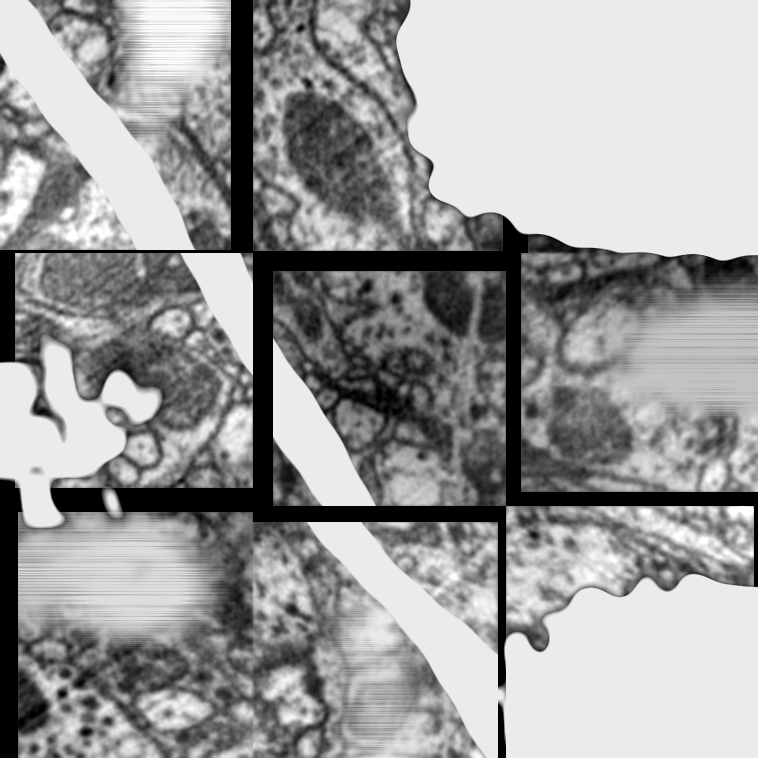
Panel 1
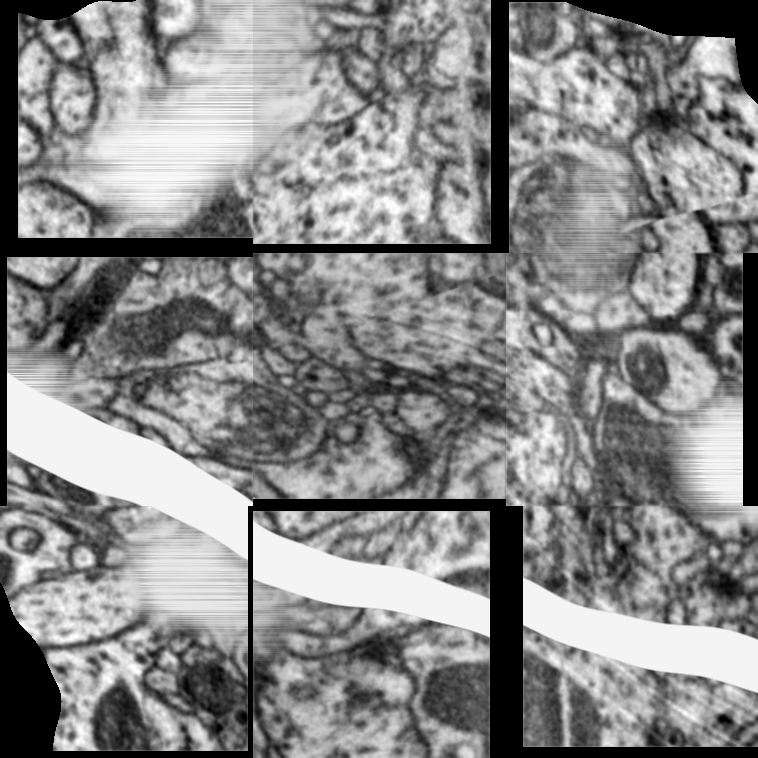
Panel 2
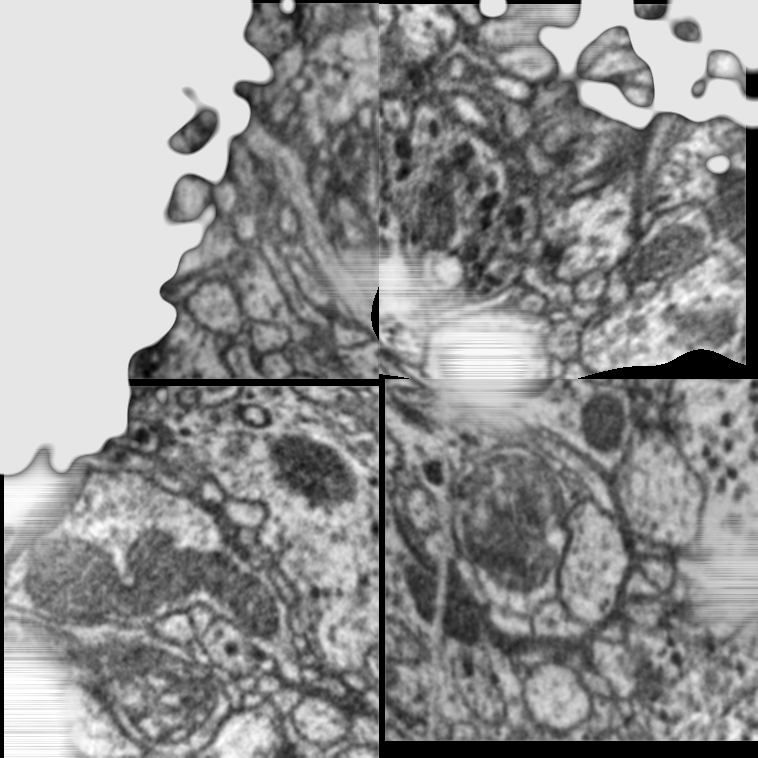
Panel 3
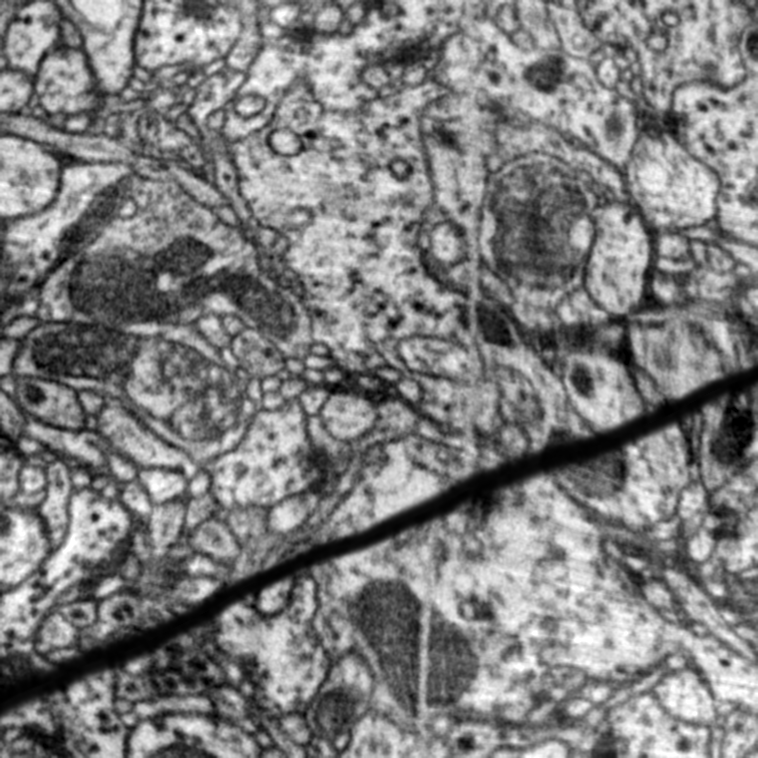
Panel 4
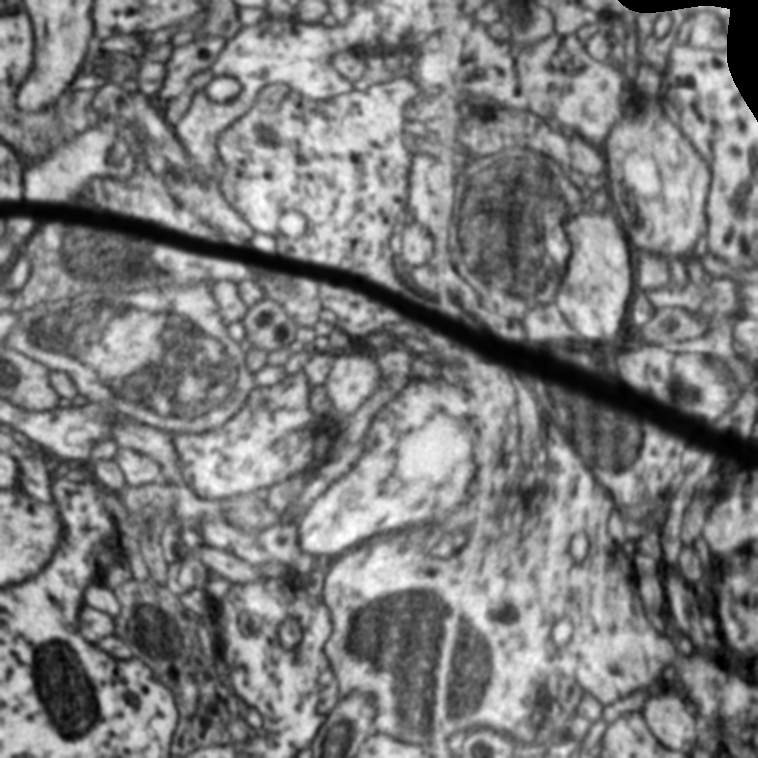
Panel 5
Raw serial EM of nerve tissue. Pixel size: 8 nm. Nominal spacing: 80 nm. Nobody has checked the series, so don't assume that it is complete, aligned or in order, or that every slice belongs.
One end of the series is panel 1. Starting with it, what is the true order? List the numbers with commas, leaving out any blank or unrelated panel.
1, 3, 4, 5, 2

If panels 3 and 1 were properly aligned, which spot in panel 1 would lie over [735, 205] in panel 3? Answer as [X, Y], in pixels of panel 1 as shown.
[413, 662]

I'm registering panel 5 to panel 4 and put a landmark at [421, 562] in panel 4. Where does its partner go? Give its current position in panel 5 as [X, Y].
[458, 570]

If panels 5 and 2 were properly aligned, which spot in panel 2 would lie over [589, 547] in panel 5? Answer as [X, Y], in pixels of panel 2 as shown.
[691, 578]

